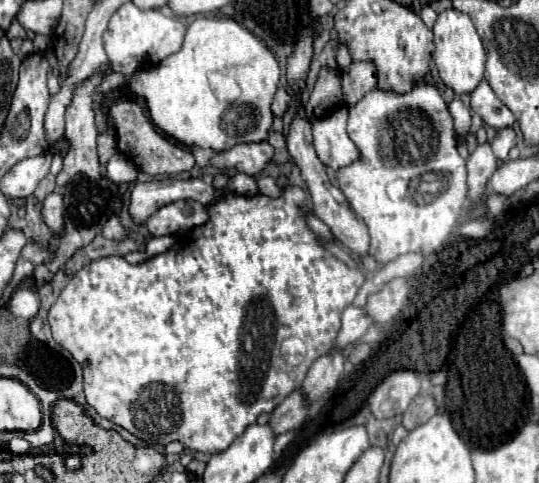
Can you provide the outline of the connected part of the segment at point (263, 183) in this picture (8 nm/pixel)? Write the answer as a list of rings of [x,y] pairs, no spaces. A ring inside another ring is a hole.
[[[261,176],[259,178],[259,192],[265,192],[267,196],[277,196],[277,192],[281,192],[281,188],[275,184],[275,180],[271,176]]]

